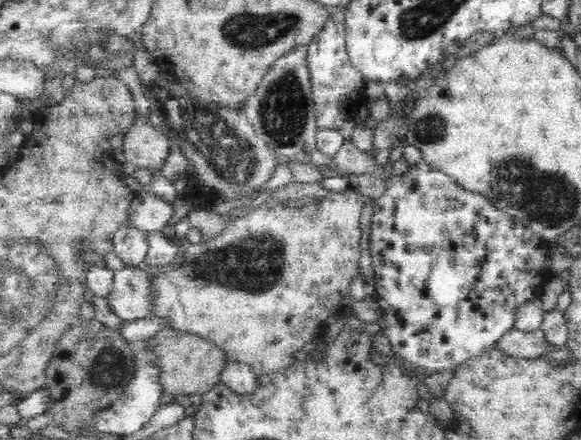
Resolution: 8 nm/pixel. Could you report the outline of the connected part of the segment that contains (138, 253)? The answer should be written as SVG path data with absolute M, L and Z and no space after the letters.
M123 226L115 231L113 249L129 267L143 266L148 249L146 232L134 227Z

